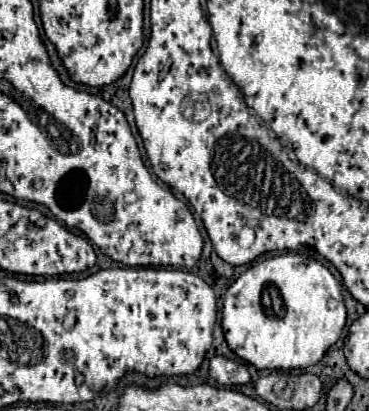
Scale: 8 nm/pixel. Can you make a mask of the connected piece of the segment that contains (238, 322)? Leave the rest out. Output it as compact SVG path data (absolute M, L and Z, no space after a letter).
M283 253L249 267L223 295L221 327L229 349L257 369L301 369L321 361L345 327L341 283L317 259Z

